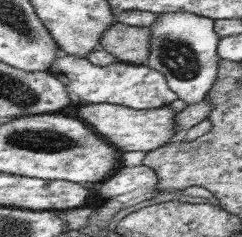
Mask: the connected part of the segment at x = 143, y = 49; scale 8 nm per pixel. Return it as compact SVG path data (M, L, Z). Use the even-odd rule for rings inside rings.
M115 20L101 33L99 49L107 51L118 61L147 65L151 31L146 27L125 25Z

